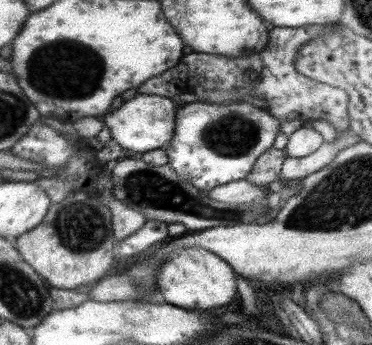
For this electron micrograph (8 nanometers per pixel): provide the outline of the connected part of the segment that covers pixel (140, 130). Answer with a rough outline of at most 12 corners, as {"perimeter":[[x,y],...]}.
{"perimeter":[[137,95],[105,115],[129,155],[165,149],[181,107]]}

